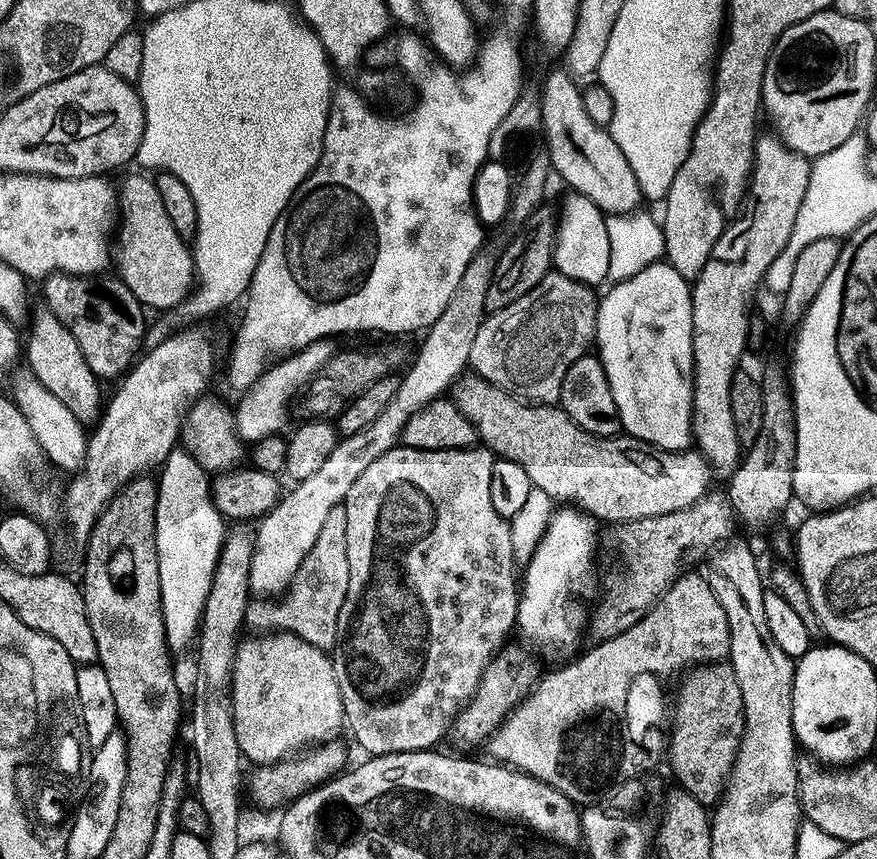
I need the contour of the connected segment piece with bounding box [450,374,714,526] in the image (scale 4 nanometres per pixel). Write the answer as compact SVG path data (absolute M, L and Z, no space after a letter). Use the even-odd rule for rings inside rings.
M475 374L460 376L450 389L450 398L476 427L479 443L493 457L518 462L518 466L526 470L533 488L546 490L553 502L567 502L581 512L588 513L597 522L609 520L609 525L615 526L632 519L651 518L670 514L672 511L686 510L709 492L714 480L708 461L699 451L667 452L627 434L595 436L575 424L563 408L525 402L519 396L513 396Z

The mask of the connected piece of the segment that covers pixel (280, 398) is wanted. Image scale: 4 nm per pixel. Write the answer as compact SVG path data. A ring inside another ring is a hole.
M328 338L311 340L304 348L293 351L285 358L277 359L265 368L255 384L239 397L241 400L236 408L236 428L240 431L242 439L255 442L285 431L283 428L288 420L288 412L290 416L290 405L308 381L320 371L321 366L334 355L332 344L333 341Z

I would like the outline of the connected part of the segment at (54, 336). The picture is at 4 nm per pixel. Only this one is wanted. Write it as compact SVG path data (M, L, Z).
M41 310L36 317L33 315L32 329L26 336L26 356L28 352L27 371L42 382L74 418L78 418L80 423L85 426L92 426L99 421L102 415L102 400L100 404L100 387L101 381L86 366L86 358L82 358L82 350L78 350L78 342L74 342L74 334L54 314L47 310Z

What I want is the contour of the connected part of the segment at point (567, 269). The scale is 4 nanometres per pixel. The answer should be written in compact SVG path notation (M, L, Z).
M569 191L564 205L560 208L560 216L556 220L556 235L554 237L554 268L555 271L566 274L582 284L597 286L607 281L610 243L605 224L605 213L601 212L590 198L579 196L578 193Z

